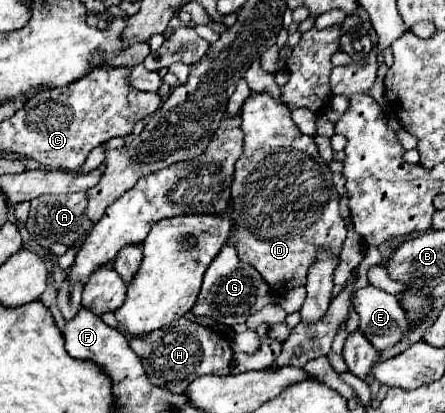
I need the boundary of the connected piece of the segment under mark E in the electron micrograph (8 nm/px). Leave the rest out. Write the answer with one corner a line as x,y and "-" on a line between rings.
373,285
357,289
353,307
359,315
359,331
379,351
397,345
409,331
409,319
397,297

